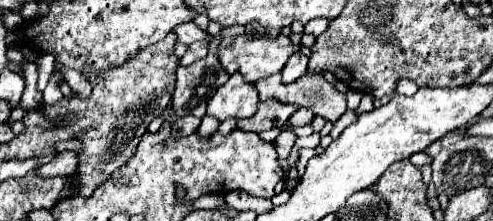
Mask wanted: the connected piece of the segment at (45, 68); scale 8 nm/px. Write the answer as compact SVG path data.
M43 54L40 56L40 66L37 69L38 72L38 89L43 92L46 88L48 81L55 71L55 55L54 54Z

